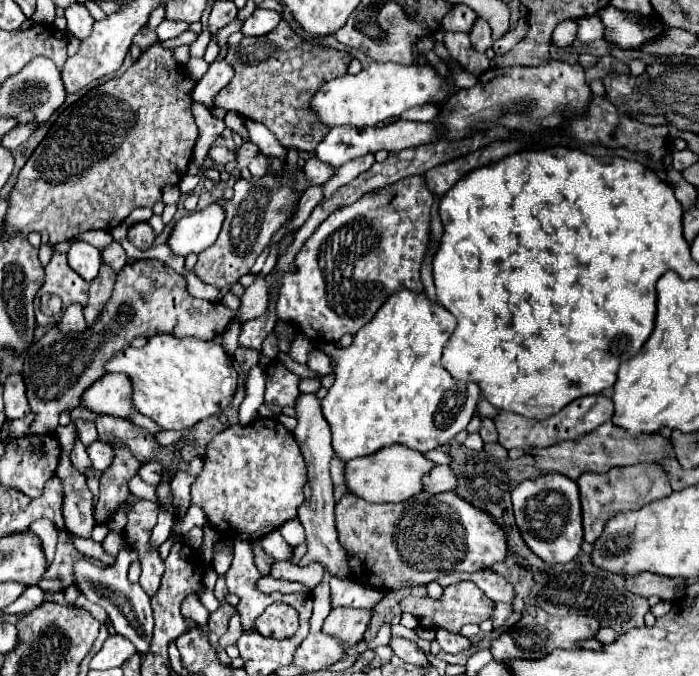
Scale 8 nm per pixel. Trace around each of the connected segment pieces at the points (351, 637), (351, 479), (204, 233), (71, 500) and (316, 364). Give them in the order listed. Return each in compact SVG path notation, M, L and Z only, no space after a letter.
M337 607L325 619L321 633L331 635L341 641L341 645L351 647L363 639L367 623L373 615L373 609L353 609L353 607Z
M393 445L385 447L373 455L365 457L355 457L345 463L345 485L349 493L369 501L369 503L397 503L397 501L407 501L409 497L421 493L421 479L425 473L435 467L433 461L425 459L419 451L407 449L403 445Z
M209 205L179 219L171 229L167 247L179 257L205 251L209 245L215 243L223 225L223 217L225 213L219 205Z
M61 453L57 477L63 483L63 517L65 517L65 529L75 537L91 537L91 531L95 527L93 517L93 497L87 489L85 477L77 473L71 465L69 453Z
M313 349L313 351L309 353L307 367L309 367L309 369L313 369L313 371L317 371L319 375L329 375L329 373L331 373L329 357L327 357L323 351L319 351L319 349Z

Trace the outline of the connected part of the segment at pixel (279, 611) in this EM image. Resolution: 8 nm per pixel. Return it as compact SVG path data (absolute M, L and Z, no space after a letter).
M283 602L271 604L261 613L261 617L257 617L257 633L261 633L263 637L291 637L297 631L297 625L297 611Z

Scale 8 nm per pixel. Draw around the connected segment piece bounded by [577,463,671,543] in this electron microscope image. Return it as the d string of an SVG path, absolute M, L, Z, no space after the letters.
M641 463L641 465L631 465L631 467L621 467L621 469L611 469L605 475L597 473L583 473L577 479L579 485L579 495L581 495L581 513L583 513L583 539L587 543L593 543L601 531L603 525L609 517L613 517L619 511L629 511L629 509L641 509L649 505L651 501L663 499L671 493L669 479L663 473L663 469L657 463Z

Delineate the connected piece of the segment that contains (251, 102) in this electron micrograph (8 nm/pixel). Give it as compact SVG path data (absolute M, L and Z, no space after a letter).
M281 21L277 29L263 37L243 37L239 45L227 47L225 61L233 65L235 75L229 85L219 91L215 105L235 111L245 119L263 123L283 147L295 145L299 151L313 153L313 149L323 141L325 133L329 133L329 127L321 125L321 121L313 117L309 101L313 99L313 93L321 89L321 85L345 75L351 59L351 55L345 59L343 53L299 39L291 27Z

